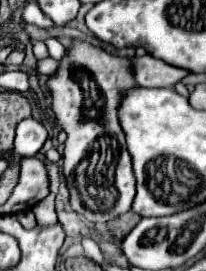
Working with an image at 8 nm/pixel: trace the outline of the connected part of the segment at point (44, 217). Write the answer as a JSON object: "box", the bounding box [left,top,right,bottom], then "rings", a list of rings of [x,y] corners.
{"box":[32,192,58,228],"rings":[[[50,192],[50,194],[48,194],[48,198],[46,198],[44,202],[36,204],[36,206],[32,208],[32,212],[34,212],[36,222],[38,222],[38,226],[40,226],[40,228],[54,226],[54,224],[58,222],[58,216],[56,216],[56,212],[54,212],[54,194]]]}

